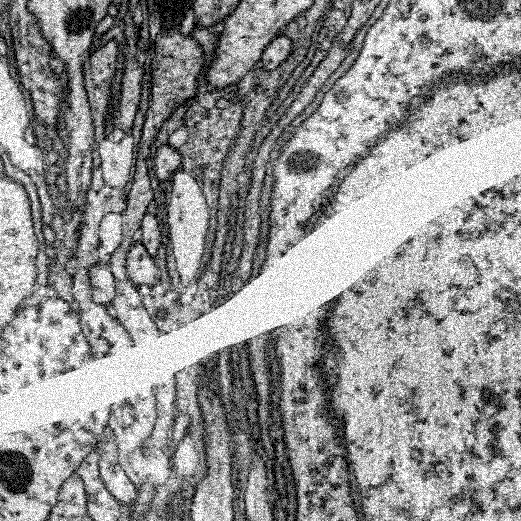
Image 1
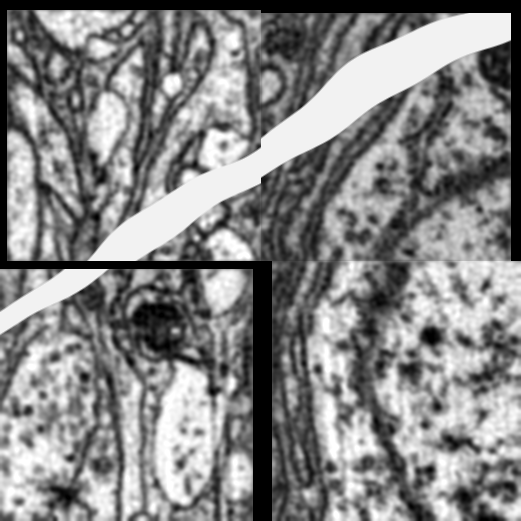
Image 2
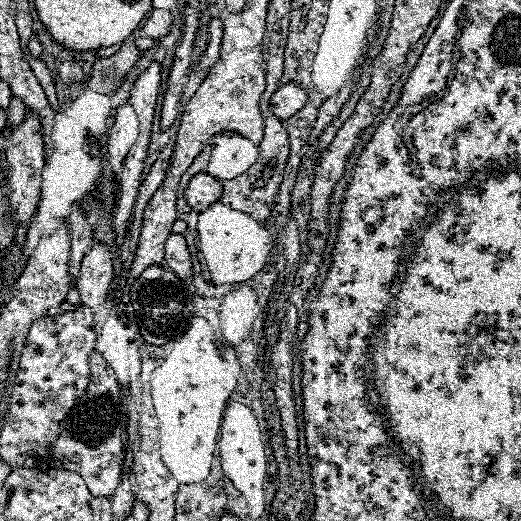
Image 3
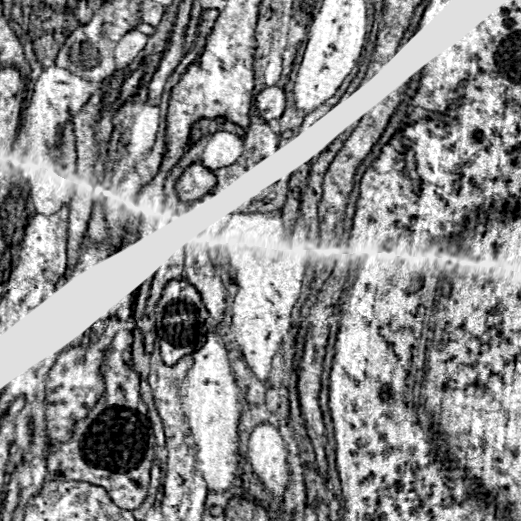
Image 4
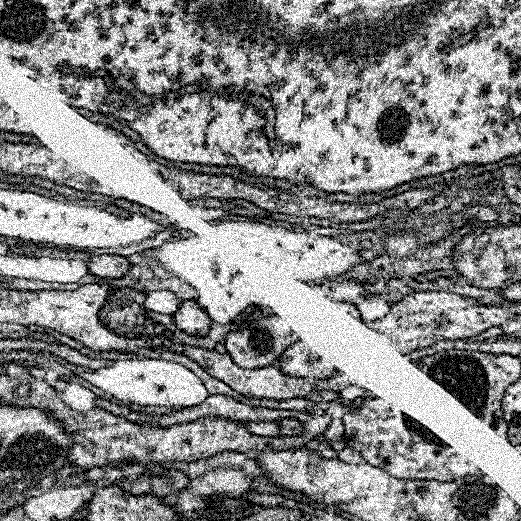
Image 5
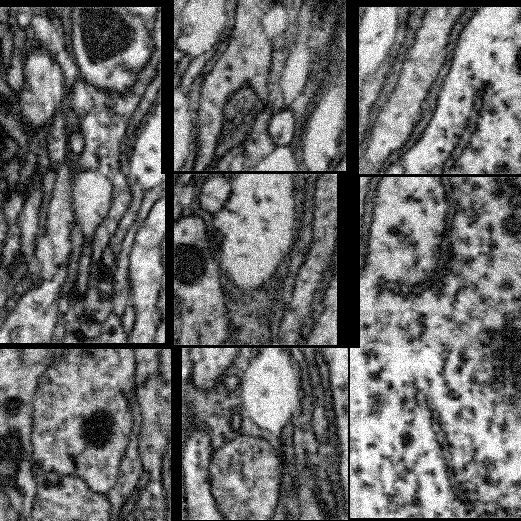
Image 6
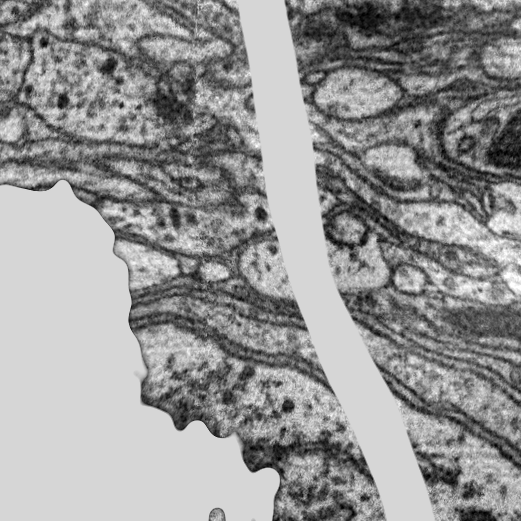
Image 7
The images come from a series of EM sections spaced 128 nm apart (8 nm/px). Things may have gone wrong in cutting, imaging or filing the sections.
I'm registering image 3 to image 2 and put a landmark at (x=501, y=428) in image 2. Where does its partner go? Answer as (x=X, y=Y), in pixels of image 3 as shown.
(x=479, y=408)

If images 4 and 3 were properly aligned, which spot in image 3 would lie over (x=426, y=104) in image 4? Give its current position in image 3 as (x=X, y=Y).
(x=426, y=93)

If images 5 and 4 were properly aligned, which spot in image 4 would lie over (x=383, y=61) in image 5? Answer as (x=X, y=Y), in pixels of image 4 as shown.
(x=443, y=400)

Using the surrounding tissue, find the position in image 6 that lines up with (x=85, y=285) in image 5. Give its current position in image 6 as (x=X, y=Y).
(x=266, y=90)

